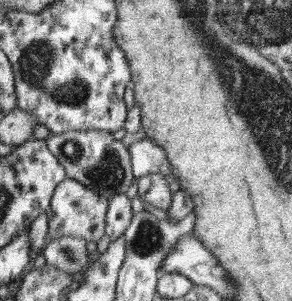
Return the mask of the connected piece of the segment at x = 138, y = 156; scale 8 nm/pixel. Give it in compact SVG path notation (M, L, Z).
M144 138L133 142L128 149L130 149L131 167L136 179L152 173L170 177L170 161L168 161L167 152L160 145Z

